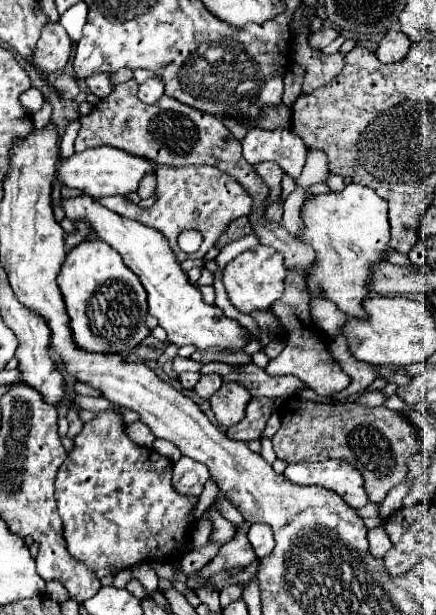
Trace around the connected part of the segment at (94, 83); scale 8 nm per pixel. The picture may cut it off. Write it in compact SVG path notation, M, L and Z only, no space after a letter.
M94 75L94 77L90 77L86 83L88 83L90 91L92 91L96 97L100 97L100 99L106 99L106 97L110 95L110 91L112 91L110 77L108 77L108 75Z

